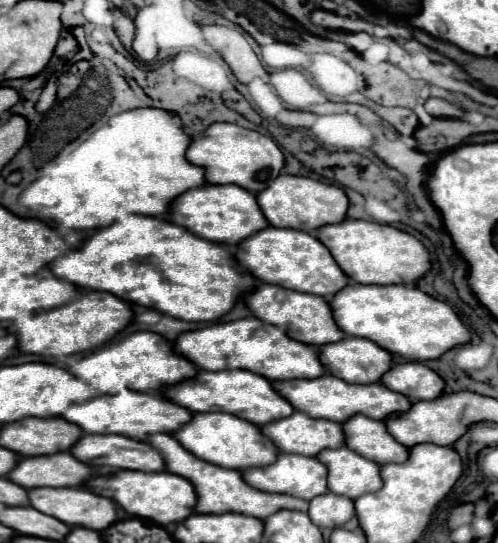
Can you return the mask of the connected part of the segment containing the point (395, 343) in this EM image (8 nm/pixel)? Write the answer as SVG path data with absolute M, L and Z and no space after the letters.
M349 283L345 285L339 293L335 293L329 301L329 307L333 311L333 319L337 327L345 335L353 337L363 337L379 347L383 347L389 353L397 353L409 361L427 361L427 359L437 359L445 351L449 351L455 345L467 343L469 341L469 331L457 317L457 313L443 301L437 301L417 289L415 285L399 283L399 285L361 285L361 283Z

